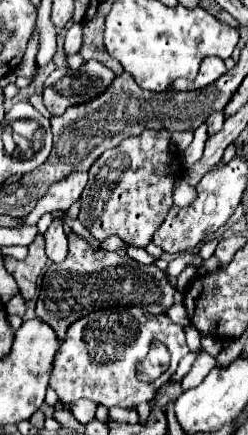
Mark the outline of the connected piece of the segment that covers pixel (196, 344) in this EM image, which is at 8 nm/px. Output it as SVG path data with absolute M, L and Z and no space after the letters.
M189 324L185 327L186 342L190 351L198 351L202 349L200 333Z

